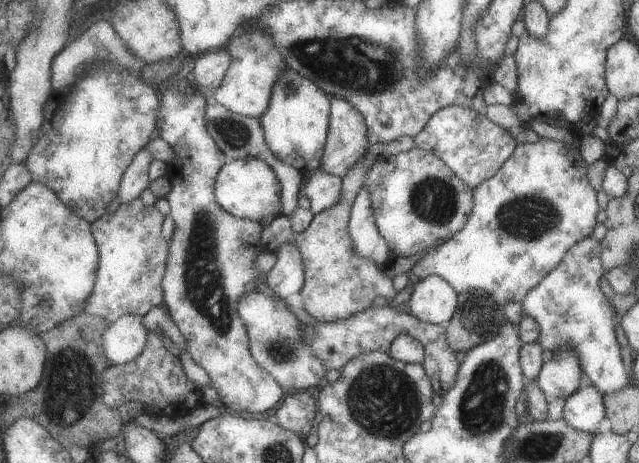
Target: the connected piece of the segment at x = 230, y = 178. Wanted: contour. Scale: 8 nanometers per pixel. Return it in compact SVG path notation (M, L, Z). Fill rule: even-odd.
M239 158L226 163L219 172L215 191L218 202L238 218L255 220L267 225L275 217L283 215L281 181L273 171L273 167L261 158Z

